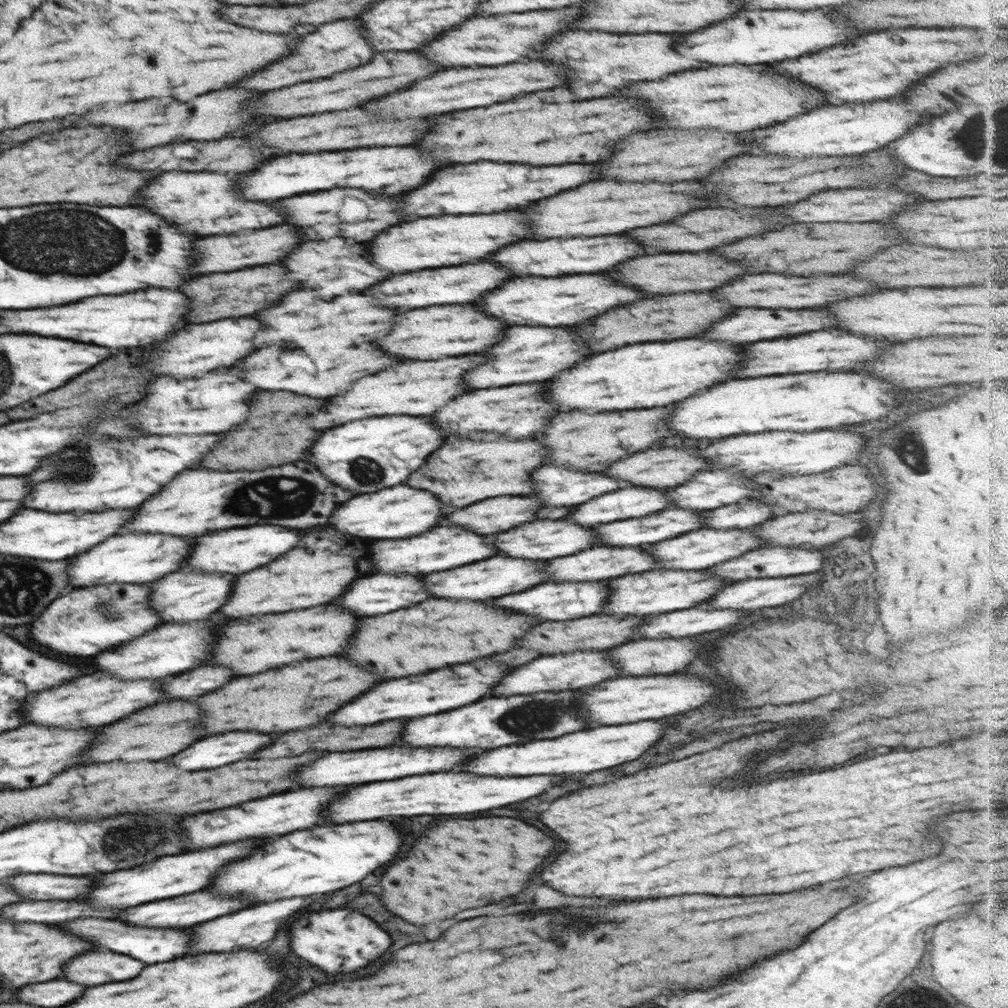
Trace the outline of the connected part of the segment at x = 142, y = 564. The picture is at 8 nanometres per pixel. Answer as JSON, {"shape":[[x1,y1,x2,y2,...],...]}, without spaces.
{"shape":[[134,532,122,534,100,542,90,552,69,558,67,576,70,589,78,586,96,586,98,584,148,584,162,578,168,572,180,568,178,562,184,562,188,556,188,544,178,536]]}

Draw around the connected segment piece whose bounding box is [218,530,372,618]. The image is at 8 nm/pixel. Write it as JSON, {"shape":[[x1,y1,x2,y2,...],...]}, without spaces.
{"shape":[[336,530,306,534,296,548,292,548,276,562,270,562,260,570,252,570,234,578,232,594,228,596,226,606,220,606,218,612,232,618,242,618,326,604,338,598,344,590,348,590,348,586,356,578,360,578,360,574,372,574,370,562,360,560,360,552,364,552,364,542,366,540,362,538,352,538]]}

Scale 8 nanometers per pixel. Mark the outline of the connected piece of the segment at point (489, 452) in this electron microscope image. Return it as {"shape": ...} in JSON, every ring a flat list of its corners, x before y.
{"shape":[[474,434,476,440,464,440,450,436,444,440,440,450,432,452,428,462,412,472,406,480,408,486,428,490,444,506,464,508,474,502,496,498,496,496,526,496,532,492,530,472,542,466,546,448,534,440,506,440,498,434]]}

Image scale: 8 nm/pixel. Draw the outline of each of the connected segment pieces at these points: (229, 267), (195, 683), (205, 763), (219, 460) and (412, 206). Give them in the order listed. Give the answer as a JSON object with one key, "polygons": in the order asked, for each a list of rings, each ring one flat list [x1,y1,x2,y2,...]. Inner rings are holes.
{"polygons":[[[288,224,272,226,264,230,254,230,240,236,208,236,200,240,200,246,196,246,196,260,192,266,194,274,210,274,210,272,232,272,242,270,248,266,260,266,260,264,272,264,284,258,288,252,292,252,300,244,300,234]],[[202,666,192,672,184,672,164,682,166,698,188,698,188,696,202,696,226,684,232,678,230,670,220,666]],[[228,732,194,742,188,750,170,756,166,762,180,770,210,770,244,760,256,750,270,744,268,734,258,732]],[[260,392,256,394,256,398,248,404,248,416,246,422,234,426,232,430,223,432,224,440,219,440,209,453,200,459,197,464,198,468,207,468,208,470,262,470,284,462,296,462,296,460,304,460,308,448,314,444,312,440,314,436,314,428,310,428,304,418,306,414,322,408,326,404,326,400,316,400,316,398,308,398,308,396,298,396,298,394,284,394,284,392],[280,424,282,424,282,436,280,438],[296,428,298,428,298,436,302,436,308,442,298,440,296,442]],[[498,162,456,164,432,174,426,186,418,186,410,194,402,194,402,216,440,216,440,210,442,214,492,214,502,210,514,210,540,198,554,196,562,190,576,188,584,182,592,182,596,178,598,172,590,164,560,164,536,168]]]}

